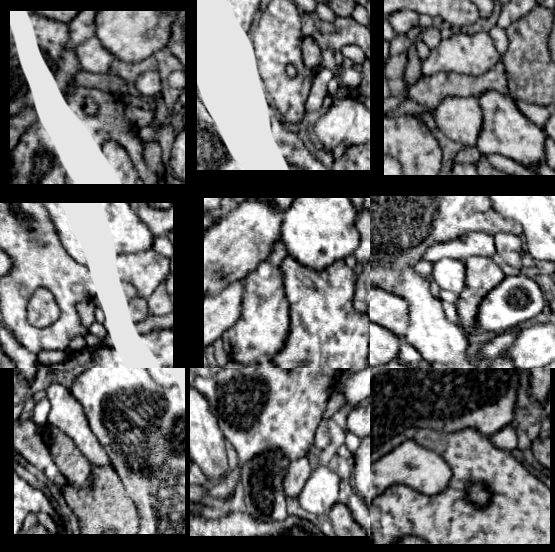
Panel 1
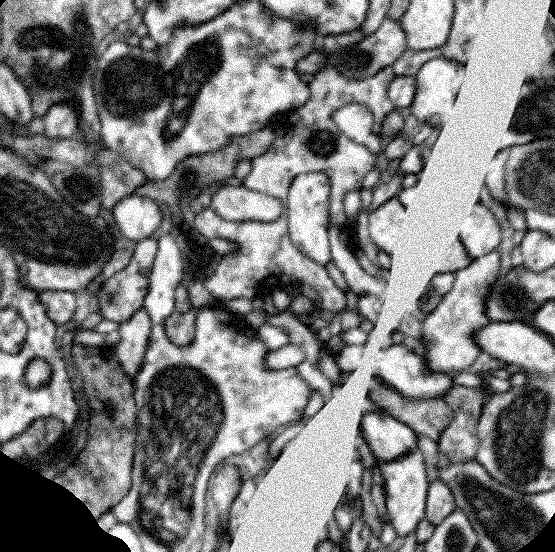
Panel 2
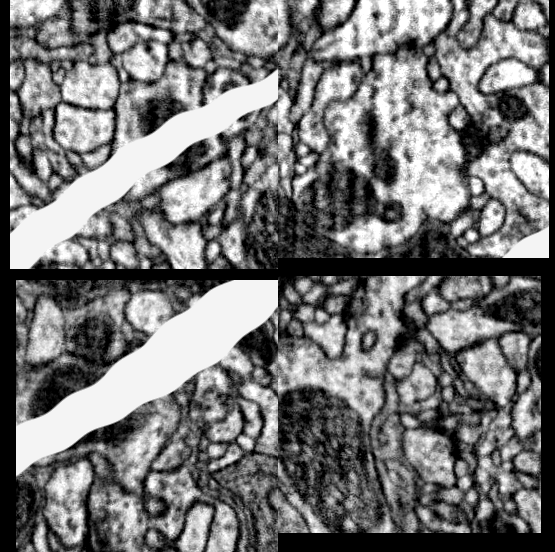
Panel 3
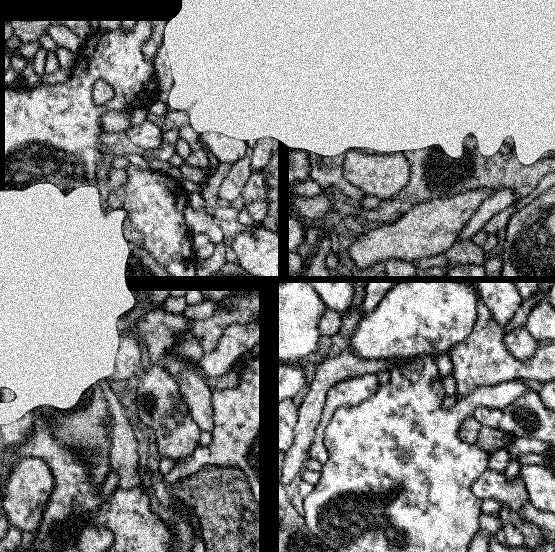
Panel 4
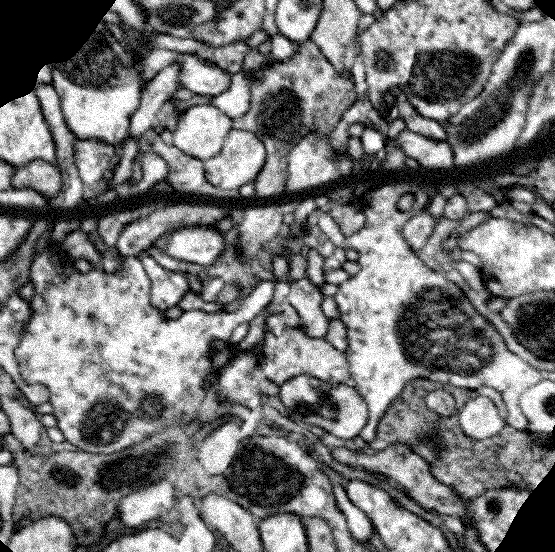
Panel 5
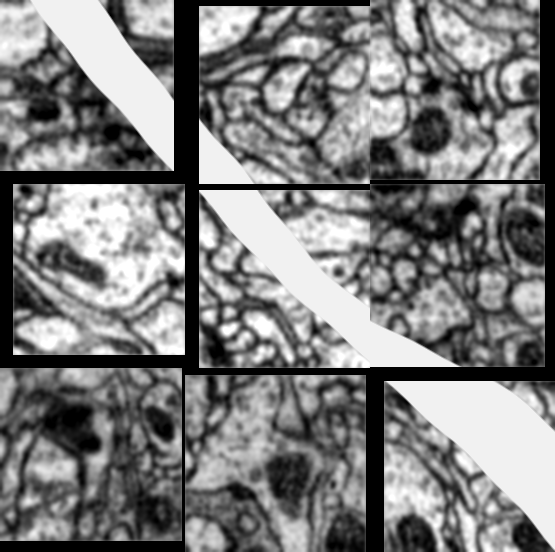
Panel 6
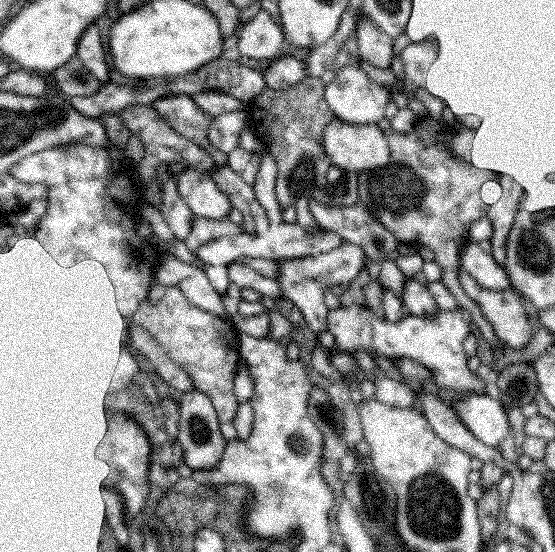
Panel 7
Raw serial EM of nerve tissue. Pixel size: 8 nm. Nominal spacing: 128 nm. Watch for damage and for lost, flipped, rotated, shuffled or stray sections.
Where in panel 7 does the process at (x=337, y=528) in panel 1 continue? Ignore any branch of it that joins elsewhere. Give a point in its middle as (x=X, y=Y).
(x=203, y=445)

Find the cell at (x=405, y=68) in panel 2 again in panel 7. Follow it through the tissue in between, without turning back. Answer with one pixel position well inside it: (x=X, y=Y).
(x=225, y=132)

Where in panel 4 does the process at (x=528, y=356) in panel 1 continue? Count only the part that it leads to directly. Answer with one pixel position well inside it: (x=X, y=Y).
(x=430, y=229)

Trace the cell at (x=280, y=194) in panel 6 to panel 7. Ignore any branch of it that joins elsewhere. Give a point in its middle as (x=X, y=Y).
(x=198, y=190)

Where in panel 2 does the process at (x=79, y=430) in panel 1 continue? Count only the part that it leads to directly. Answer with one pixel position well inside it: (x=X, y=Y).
(x=131, y=352)

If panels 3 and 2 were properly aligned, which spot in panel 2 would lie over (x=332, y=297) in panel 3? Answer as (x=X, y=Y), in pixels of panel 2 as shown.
(x=300, y=334)

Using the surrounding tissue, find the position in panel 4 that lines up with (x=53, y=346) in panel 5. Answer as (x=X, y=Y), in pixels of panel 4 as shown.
(x=368, y=436)

